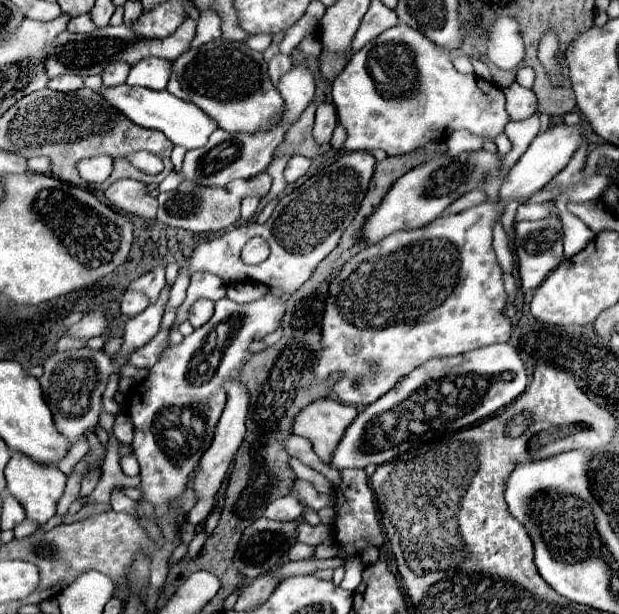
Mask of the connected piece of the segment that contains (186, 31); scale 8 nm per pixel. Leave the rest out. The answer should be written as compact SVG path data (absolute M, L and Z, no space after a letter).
M186 18L180 28L176 28L174 34L160 38L160 40L146 40L144 36L136 34L132 28L120 24L120 26L108 26L108 28L96 28L90 34L70 34L68 30L58 34L56 40L48 46L48 56L44 62L44 70L48 74L48 78L56 78L60 74L78 74L78 76L90 76L90 74L100 74L104 70L106 64L110 62L126 62L130 66L134 66L136 62L148 58L148 56L158 56L158 58L166 58L170 62L174 62L180 54L184 54L188 50L188 44L192 40L192 36L196 34L196 20L194 18Z

